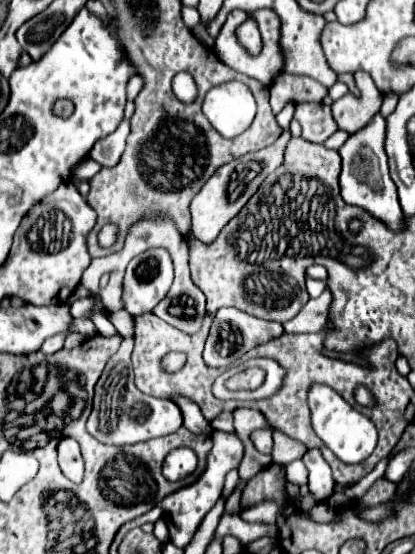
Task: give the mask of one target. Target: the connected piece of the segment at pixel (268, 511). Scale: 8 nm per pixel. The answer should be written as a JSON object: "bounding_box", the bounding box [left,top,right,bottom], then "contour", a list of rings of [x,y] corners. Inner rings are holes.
{"bounding_box":[240,502,278,526],"contour":[[[260,502],[260,504],[250,506],[248,510],[240,512],[242,520],[246,520],[250,524],[268,524],[268,526],[272,526],[276,522],[276,514],[278,514],[278,506],[274,502]]]}

